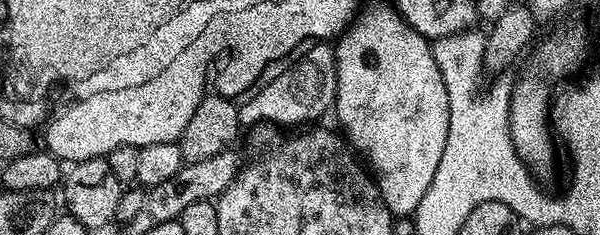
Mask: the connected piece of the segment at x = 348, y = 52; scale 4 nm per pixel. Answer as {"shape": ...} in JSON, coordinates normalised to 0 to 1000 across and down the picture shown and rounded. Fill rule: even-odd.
{"shape":[[[652,68],[627,72],[622,89],[588,85],[567,145],[557,191],[557,374],[560,498],[567,511],[565,545],[572,579],[582,621],[617,706],[643,881],[655,928],[667,932],[685,928],[692,911],[697,864],[703,864],[703,830],[710,830],[717,779],[723,779],[723,728],[730,728],[730,694],[737,694],[737,643],[743,643],[750,438],[737,302],[730,302],[730,268],[723,268],[715,162],[690,132],[690,115],[678,106],[665,68]]]}

